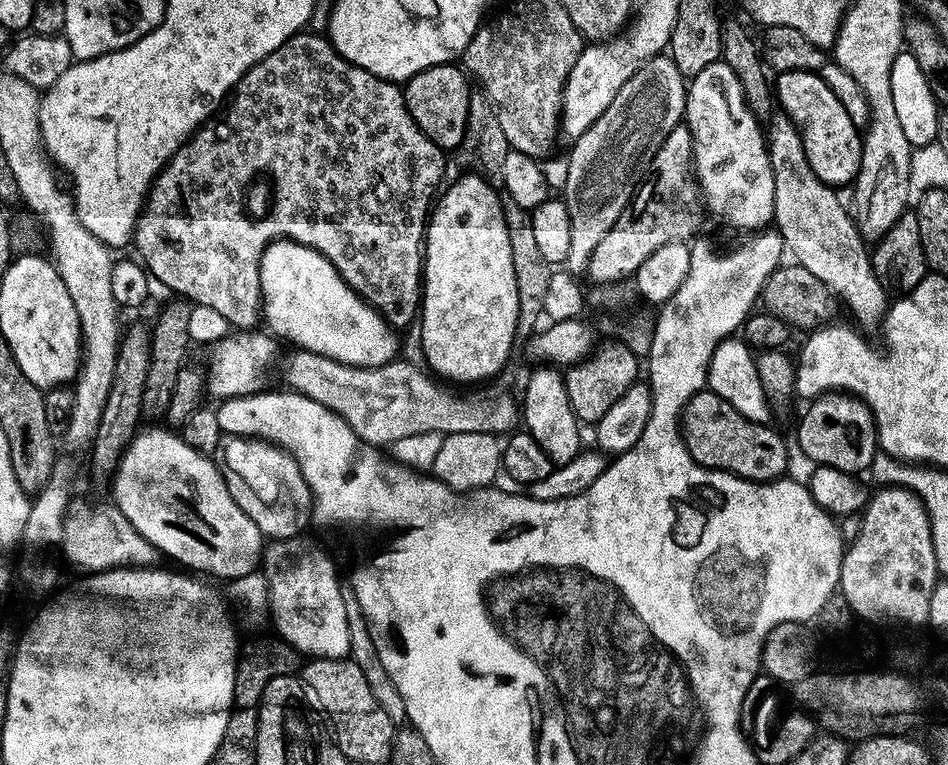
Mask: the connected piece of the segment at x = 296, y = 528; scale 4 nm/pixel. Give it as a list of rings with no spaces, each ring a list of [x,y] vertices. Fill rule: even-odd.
[[[255,436],[219,437],[215,455],[218,467],[230,490],[230,498],[238,502],[242,514],[254,522],[269,541],[286,540],[303,533],[312,518],[312,491],[300,469],[300,463],[275,442]]]

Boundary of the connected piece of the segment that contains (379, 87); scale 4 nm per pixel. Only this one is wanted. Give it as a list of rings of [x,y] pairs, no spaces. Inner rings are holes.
[[[301,30],[283,44],[278,46],[266,58],[249,70],[236,83],[231,93],[232,105],[224,112],[224,124],[217,128],[204,126],[187,142],[181,144],[172,159],[165,164],[146,196],[139,220],[136,221],[134,245],[140,251],[142,261],[149,277],[160,284],[165,284],[177,297],[191,302],[193,305],[210,306],[210,310],[218,310],[222,318],[236,330],[252,330],[261,323],[262,301],[260,299],[260,259],[273,240],[296,240],[307,248],[318,250],[328,261],[340,271],[340,276],[346,281],[357,296],[363,296],[393,328],[403,330],[412,319],[417,319],[422,308],[422,269],[424,266],[424,245],[426,229],[430,219],[430,209],[434,197],[441,187],[440,179],[444,176],[445,153],[431,140],[421,128],[416,125],[410,110],[404,101],[404,94],[399,83],[383,80],[336,53],[336,49],[323,35],[315,36],[309,30]],[[259,172],[268,172],[272,179],[272,209],[268,216],[261,220],[247,220],[240,199],[244,196],[244,187],[255,178]]]

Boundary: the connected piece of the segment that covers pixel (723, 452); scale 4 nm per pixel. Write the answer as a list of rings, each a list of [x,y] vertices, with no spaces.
[[[711,390],[695,392],[680,413],[688,453],[702,466],[720,468],[747,480],[779,480],[788,468],[788,444],[768,424],[759,424],[734,410]]]

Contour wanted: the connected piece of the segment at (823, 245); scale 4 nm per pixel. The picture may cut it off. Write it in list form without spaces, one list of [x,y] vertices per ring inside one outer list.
[[[782,110],[776,112],[766,126],[768,158],[774,174],[774,226],[782,234],[785,249],[795,263],[822,281],[843,305],[845,303],[861,329],[877,329],[887,315],[888,292],[873,270],[864,239],[849,211],[847,214],[844,210],[837,191],[822,183],[811,170],[792,120]]]

